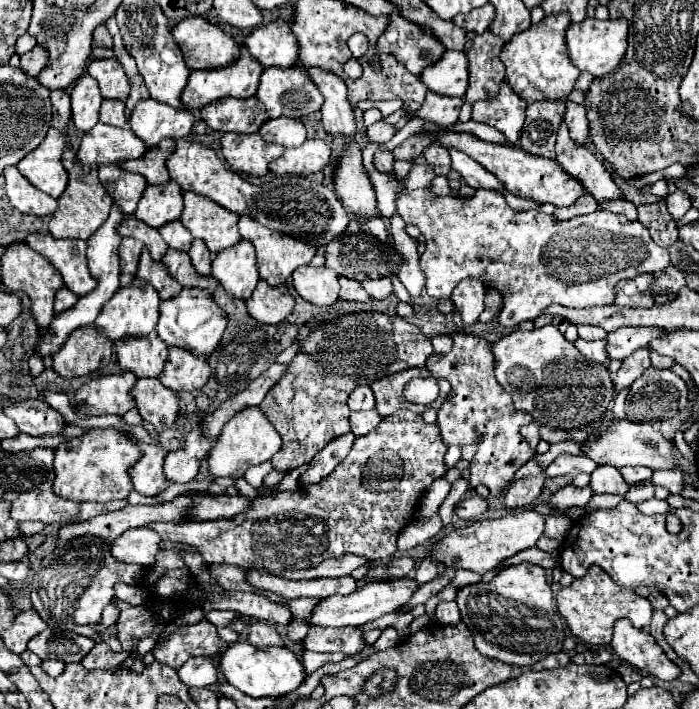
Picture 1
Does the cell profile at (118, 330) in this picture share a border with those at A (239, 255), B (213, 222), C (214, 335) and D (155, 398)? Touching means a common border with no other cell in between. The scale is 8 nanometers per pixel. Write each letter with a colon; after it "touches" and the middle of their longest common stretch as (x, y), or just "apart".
A: apart
B: apart
C: touches (158, 317)
D: apart

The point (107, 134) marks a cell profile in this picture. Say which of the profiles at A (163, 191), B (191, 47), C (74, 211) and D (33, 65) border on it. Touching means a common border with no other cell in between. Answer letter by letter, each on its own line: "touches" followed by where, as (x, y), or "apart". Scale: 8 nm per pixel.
A: apart
B: apart
C: touches (84, 163)
D: apart

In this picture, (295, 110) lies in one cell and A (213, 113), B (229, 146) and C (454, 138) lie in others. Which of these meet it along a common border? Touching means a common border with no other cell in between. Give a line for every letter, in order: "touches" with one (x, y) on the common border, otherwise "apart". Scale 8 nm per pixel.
A: touches (262, 106)
B: apart
C: apart

